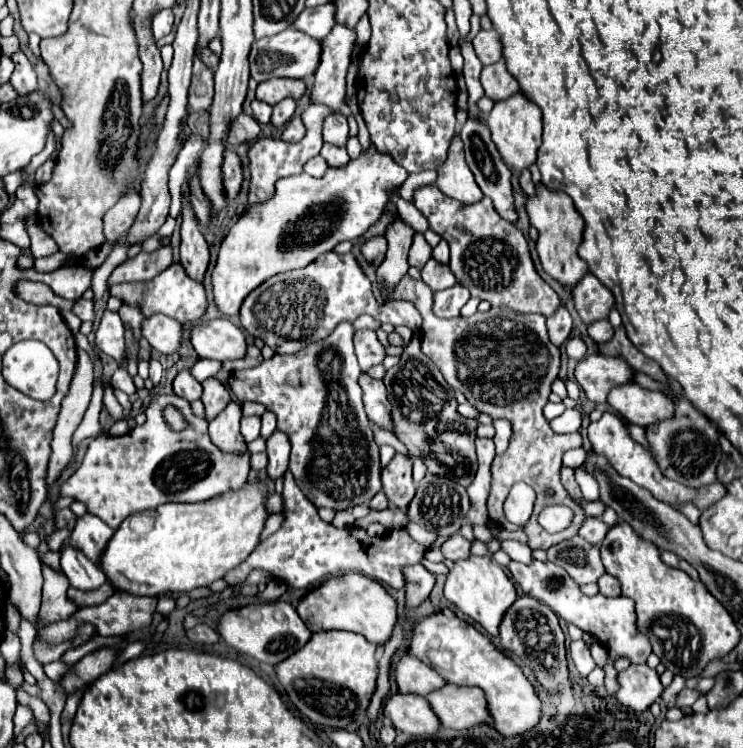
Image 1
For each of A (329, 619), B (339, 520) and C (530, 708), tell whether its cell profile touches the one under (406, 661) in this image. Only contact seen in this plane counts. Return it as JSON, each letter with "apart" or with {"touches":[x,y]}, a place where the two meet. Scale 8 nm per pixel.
{"A":"apart","B":"apart","C":{"touches":[429,666]}}

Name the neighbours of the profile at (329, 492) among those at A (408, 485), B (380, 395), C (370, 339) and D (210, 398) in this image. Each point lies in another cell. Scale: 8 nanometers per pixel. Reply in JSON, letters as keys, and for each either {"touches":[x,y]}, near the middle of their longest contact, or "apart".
{"A":{"touches":[380,480]},"B":{"touches":[362,399]},"C":{"touches":[355,353]},"D":{"touches":[229,388]}}

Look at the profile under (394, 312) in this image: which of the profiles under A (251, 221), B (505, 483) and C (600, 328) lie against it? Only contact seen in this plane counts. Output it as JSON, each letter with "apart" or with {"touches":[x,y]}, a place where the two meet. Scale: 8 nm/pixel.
{"A":{"touches":[277,274]},"B":{"touches":[415,307]},"C":"apart"}

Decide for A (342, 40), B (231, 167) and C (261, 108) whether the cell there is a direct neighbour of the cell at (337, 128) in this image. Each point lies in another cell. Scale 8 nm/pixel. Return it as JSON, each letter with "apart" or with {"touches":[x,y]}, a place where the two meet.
{"A":{"touches":[341,113]},"B":"apart","C":"apart"}

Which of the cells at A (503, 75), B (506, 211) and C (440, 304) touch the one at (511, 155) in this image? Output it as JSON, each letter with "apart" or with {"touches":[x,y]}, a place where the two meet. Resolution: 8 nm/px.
{"A":{"touches":[507,97]},"B":{"touches":[497,149]},"C":"apart"}

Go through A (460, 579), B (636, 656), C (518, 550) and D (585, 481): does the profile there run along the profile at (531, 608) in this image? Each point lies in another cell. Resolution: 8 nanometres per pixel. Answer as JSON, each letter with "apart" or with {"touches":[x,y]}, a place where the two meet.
{"A":{"touches":[505,614]},"B":{"touches":[541,603]},"C":"apart","D":"apart"}

